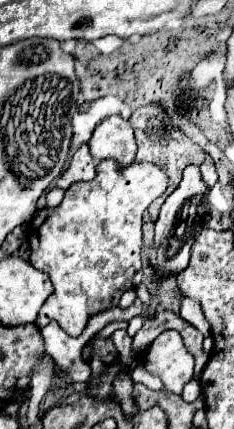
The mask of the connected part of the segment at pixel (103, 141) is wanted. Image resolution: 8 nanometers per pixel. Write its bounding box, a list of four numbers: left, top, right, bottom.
[89,116,135,166]

